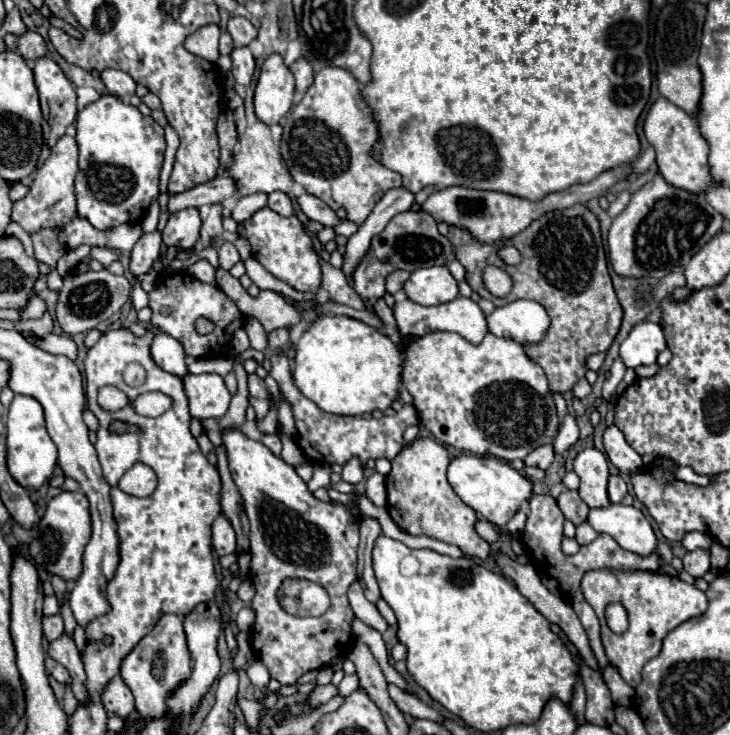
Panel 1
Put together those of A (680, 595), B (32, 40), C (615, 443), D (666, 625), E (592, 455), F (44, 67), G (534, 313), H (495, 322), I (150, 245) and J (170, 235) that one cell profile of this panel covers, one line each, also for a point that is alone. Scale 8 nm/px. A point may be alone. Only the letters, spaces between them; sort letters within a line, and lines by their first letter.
A D
B
C
E
F
G H
I
J

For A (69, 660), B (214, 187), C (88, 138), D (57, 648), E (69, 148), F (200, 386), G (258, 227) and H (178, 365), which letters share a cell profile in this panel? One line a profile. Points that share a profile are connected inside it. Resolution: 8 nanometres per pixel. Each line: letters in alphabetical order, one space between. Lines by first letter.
A D
B
C
E
F
G
H

